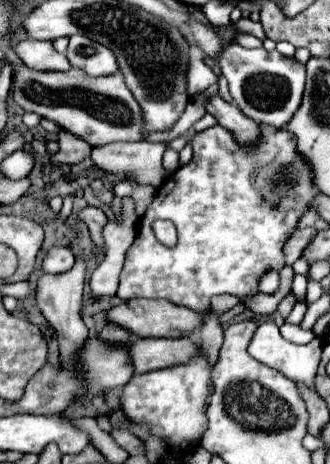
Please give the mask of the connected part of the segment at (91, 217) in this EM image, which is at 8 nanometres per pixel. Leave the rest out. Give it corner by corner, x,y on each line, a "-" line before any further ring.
87,206
87,208
83,208
83,210
79,212
79,218
87,224
93,244
103,250
103,248
105,248
105,242
103,242
103,226
107,224
107,216
103,214
103,210

